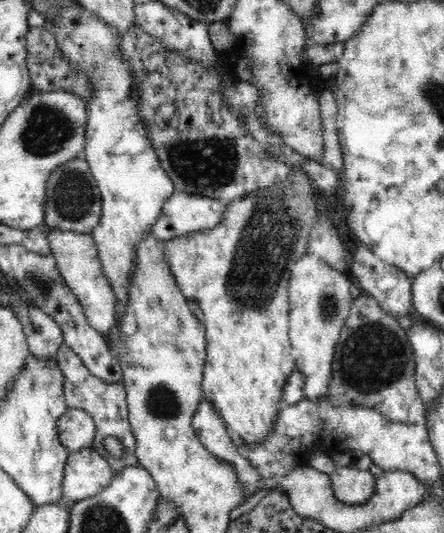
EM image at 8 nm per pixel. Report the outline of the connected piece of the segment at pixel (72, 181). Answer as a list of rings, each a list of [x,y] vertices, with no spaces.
[[[82,152],[50,173],[45,190],[45,224],[60,231],[91,233],[102,216],[101,192]]]

